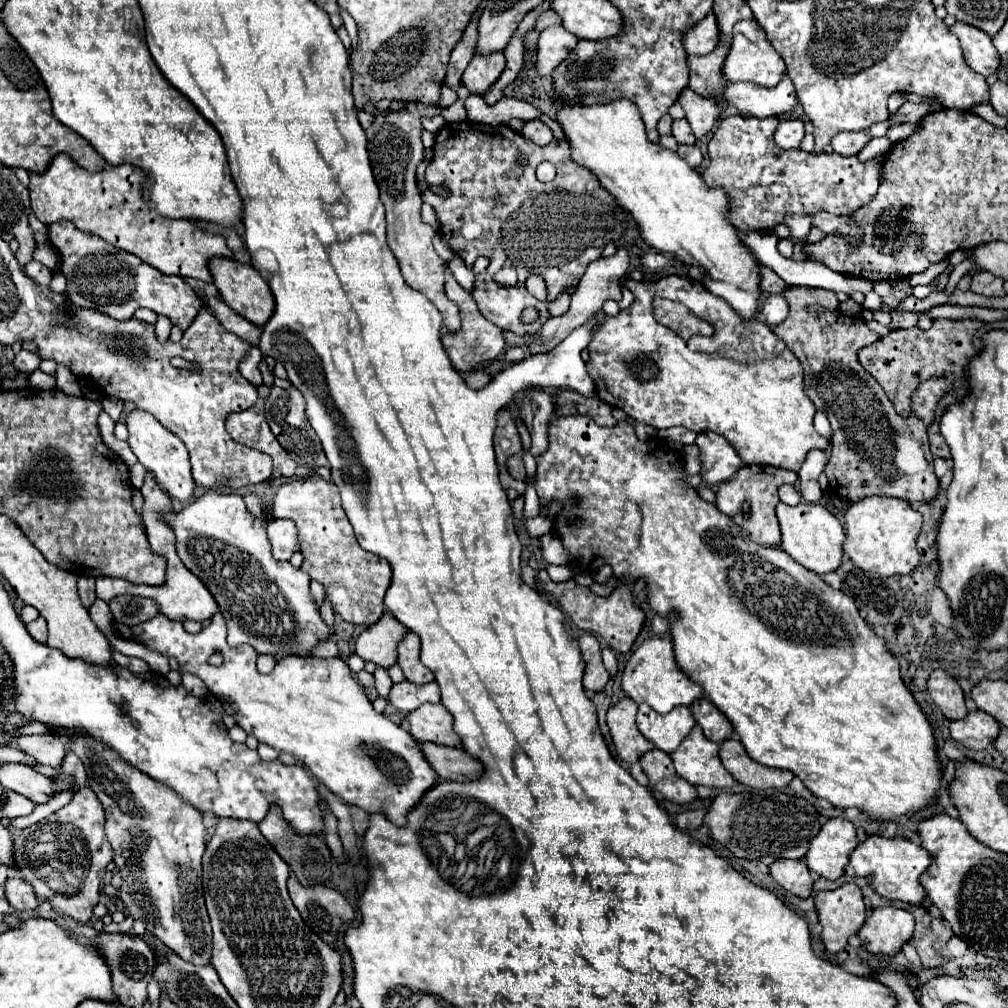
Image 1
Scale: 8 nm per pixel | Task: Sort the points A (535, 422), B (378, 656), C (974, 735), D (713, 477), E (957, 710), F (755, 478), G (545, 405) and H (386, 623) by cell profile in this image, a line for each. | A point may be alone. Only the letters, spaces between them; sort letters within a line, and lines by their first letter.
A G
B H
C
D
E
F

